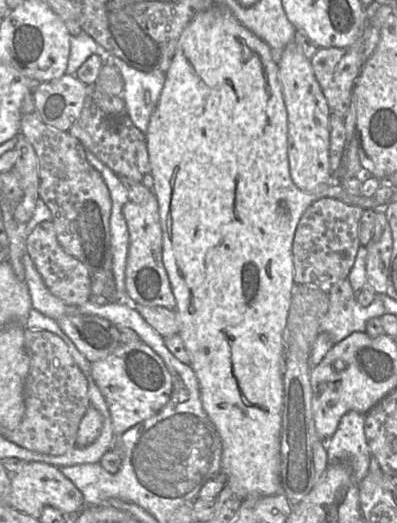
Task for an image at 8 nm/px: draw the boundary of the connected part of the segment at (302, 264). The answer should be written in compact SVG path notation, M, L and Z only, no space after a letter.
M323 197L314 201L302 215L295 231L292 254L295 284L318 287L328 293L335 283L348 277L359 247L359 221L364 209Z

